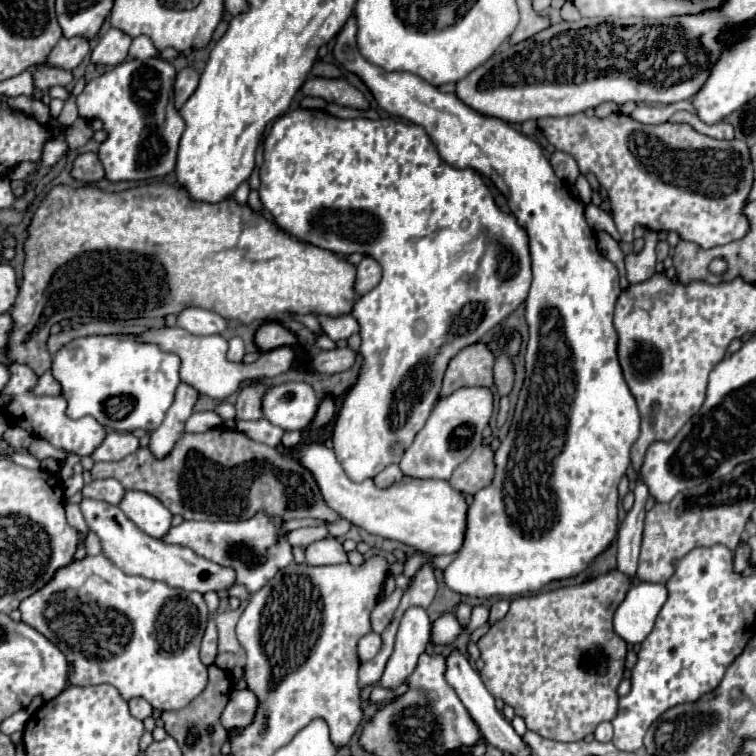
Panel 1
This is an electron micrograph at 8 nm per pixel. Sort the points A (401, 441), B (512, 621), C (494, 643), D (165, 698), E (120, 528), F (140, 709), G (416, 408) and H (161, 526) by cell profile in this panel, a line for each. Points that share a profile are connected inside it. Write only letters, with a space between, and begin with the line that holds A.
A G
B C
D
E
F
H

